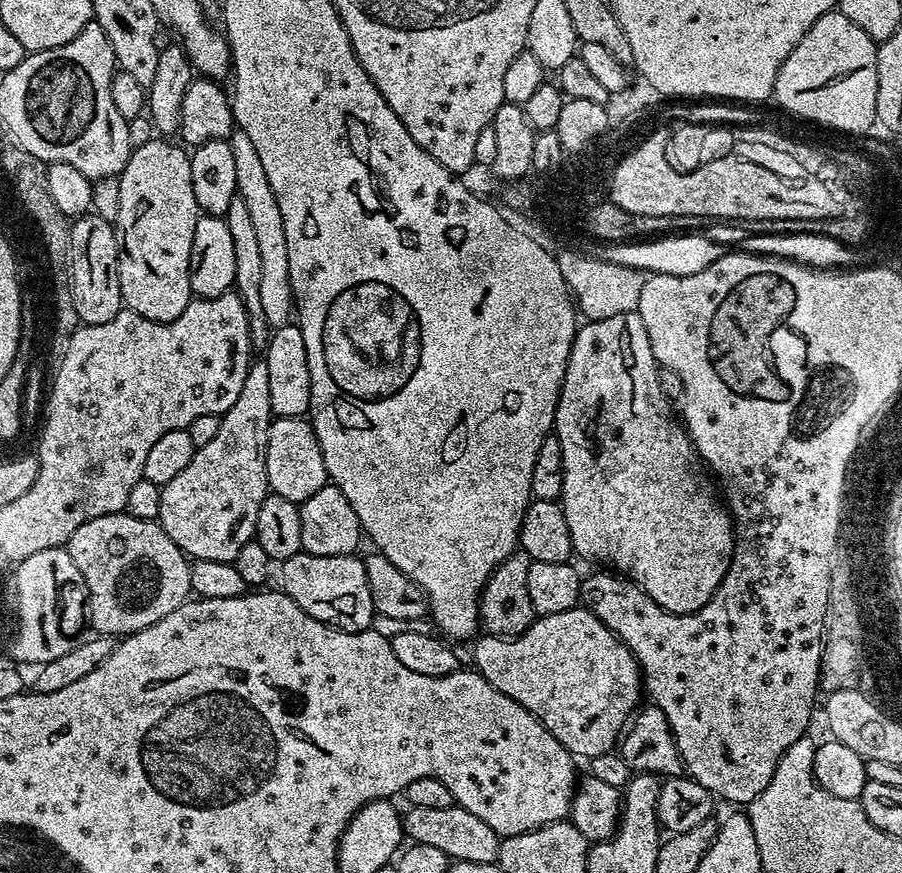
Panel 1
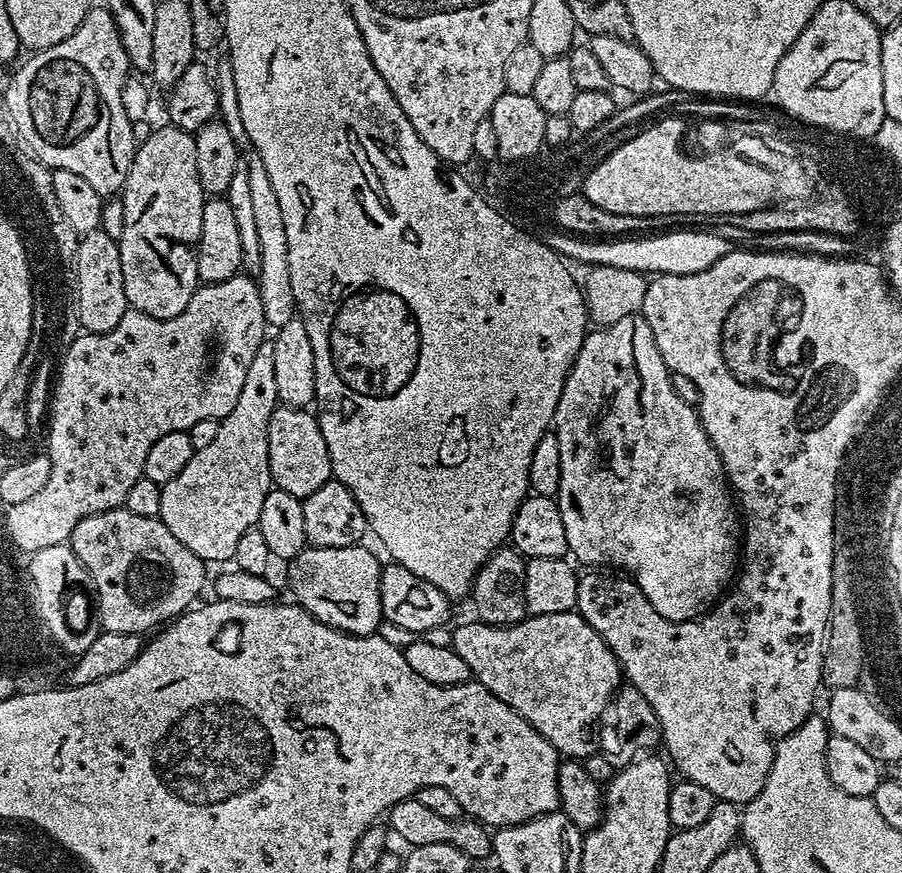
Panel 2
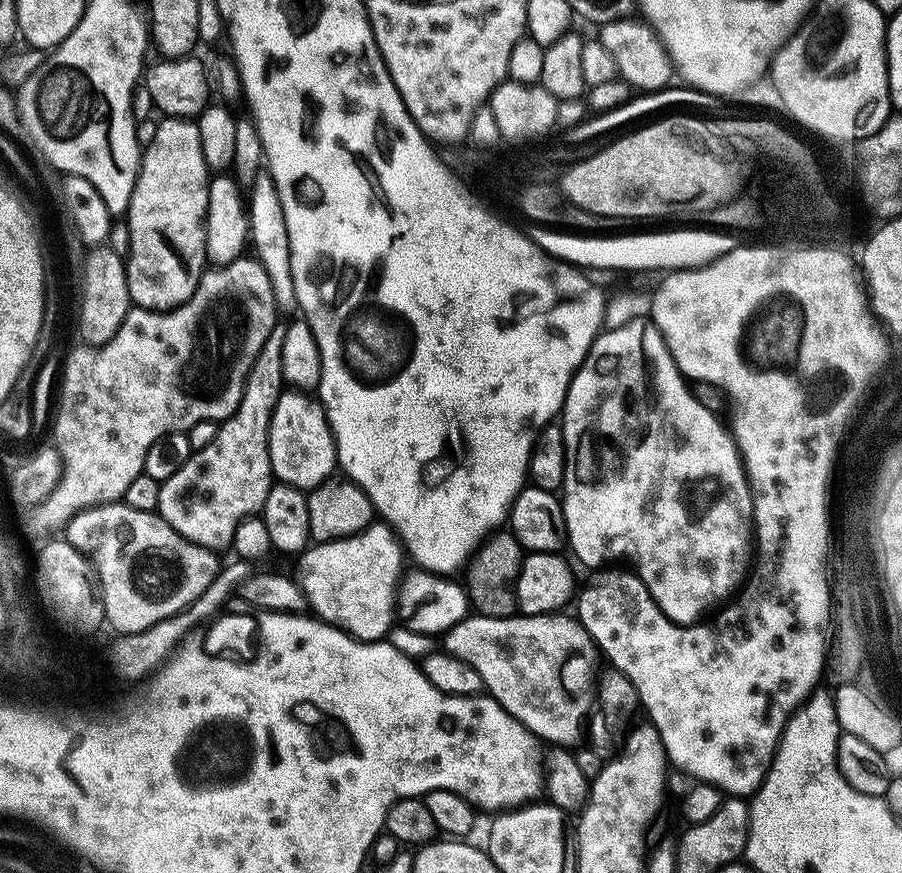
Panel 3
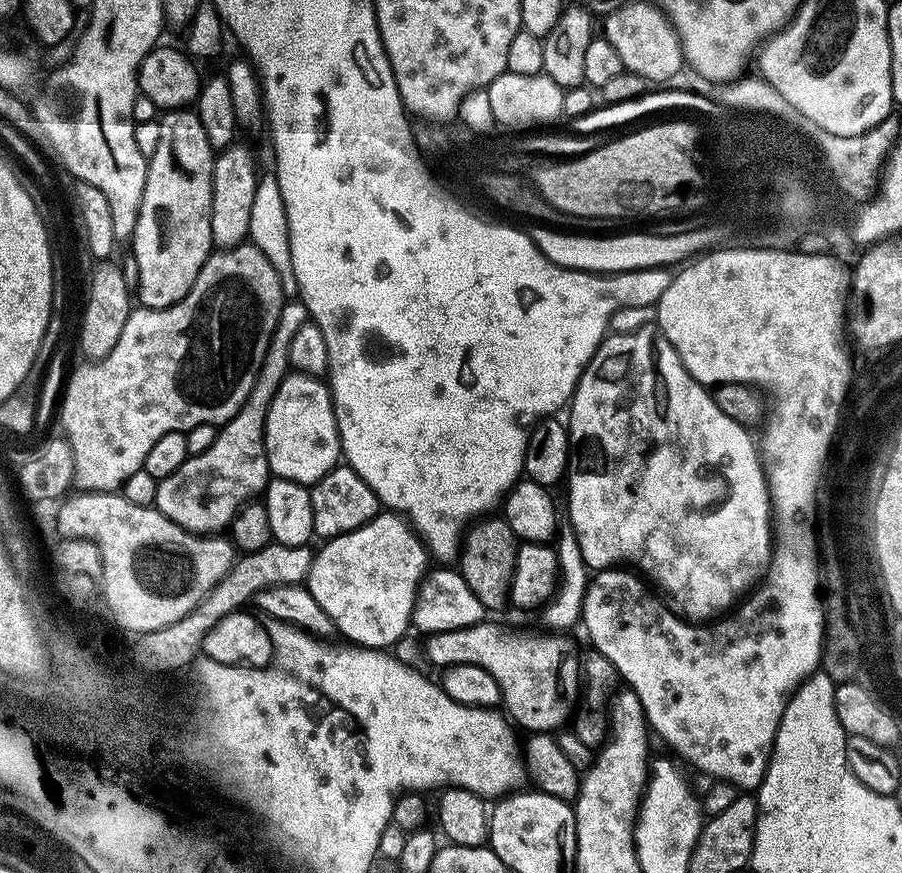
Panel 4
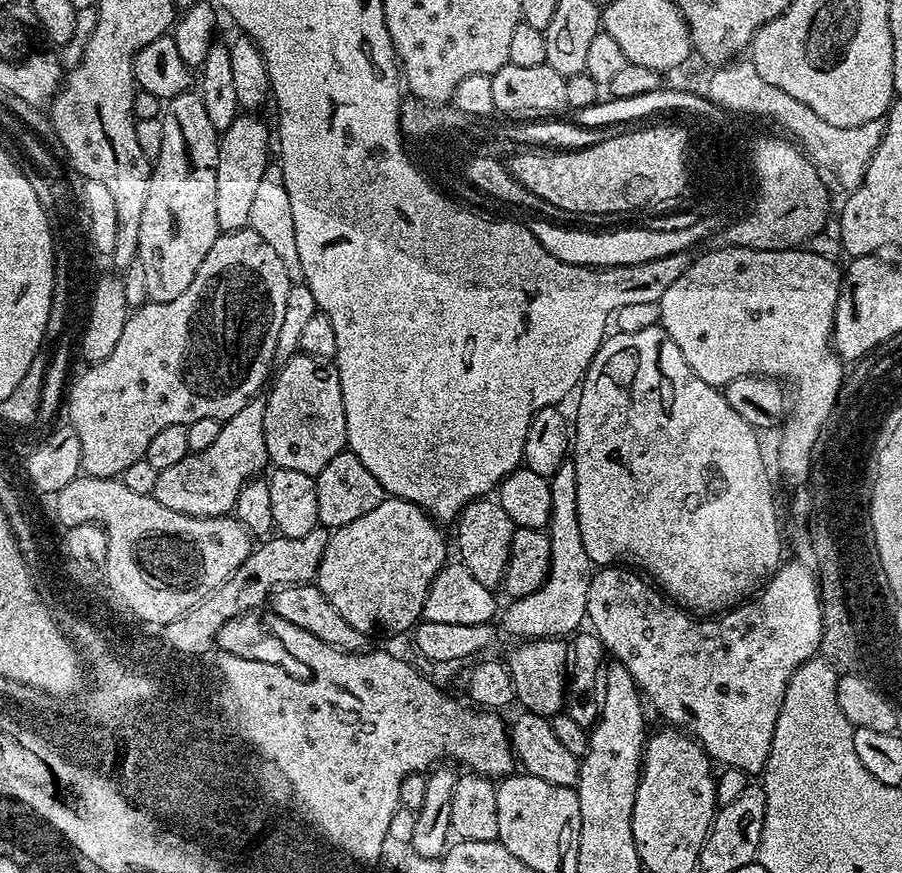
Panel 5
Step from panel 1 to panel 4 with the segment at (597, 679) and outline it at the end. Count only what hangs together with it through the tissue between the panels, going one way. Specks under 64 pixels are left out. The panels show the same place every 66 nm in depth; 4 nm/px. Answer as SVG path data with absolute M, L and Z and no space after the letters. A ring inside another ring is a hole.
M488 623L431 633L427 637L429 658L446 666L482 666L500 687L503 711L521 729L529 728L532 734L555 733L555 728L573 719L582 696L582 656L575 642L556 630L527 632L524 628Z

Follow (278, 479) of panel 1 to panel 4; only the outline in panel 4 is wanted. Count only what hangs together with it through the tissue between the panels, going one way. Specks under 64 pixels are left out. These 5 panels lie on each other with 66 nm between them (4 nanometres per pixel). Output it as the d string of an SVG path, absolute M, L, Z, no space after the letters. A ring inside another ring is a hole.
M303 374L287 376L268 407L264 445L269 473L281 480L311 486L317 484L331 468L337 467L342 456L340 435L330 389L323 379Z

